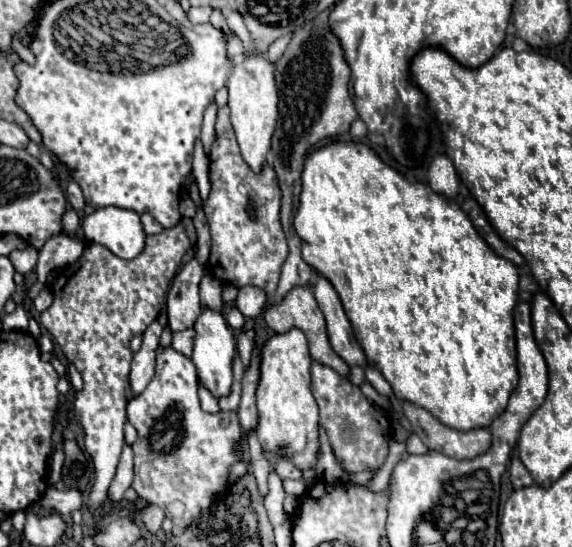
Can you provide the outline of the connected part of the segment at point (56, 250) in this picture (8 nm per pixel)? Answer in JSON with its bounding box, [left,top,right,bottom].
[29,233,85,299]

